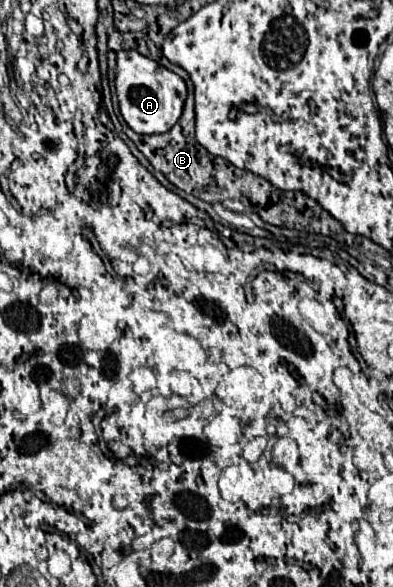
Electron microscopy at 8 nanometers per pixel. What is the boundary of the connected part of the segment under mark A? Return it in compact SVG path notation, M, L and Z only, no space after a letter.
M139 51L117 53L115 91L117 91L119 111L125 123L139 135L157 135L169 131L181 117L183 103L187 97L185 81L179 75L165 69L153 59L143 57Z

